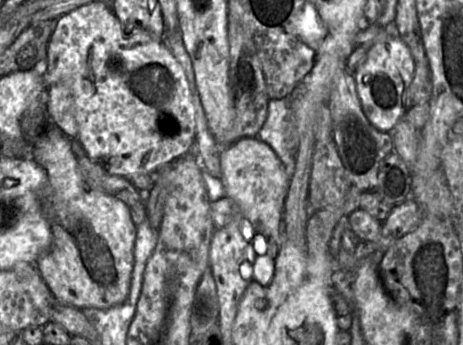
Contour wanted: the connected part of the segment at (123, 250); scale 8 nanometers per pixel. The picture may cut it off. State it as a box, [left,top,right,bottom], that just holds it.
[32,121,137,309]

